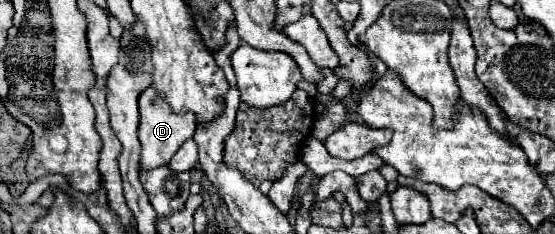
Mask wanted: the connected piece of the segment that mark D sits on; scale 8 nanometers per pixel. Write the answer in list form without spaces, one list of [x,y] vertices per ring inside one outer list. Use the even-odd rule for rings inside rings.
[[[147,87],[141,95],[139,95],[139,113],[141,113],[141,121],[139,121],[139,141],[141,141],[141,169],[151,169],[151,167],[159,167],[171,161],[173,153],[179,149],[179,145],[183,141],[187,141],[193,131],[195,131],[195,113],[175,113],[171,109],[171,105],[167,105],[165,99],[161,99],[161,95],[155,91],[155,87]]]

